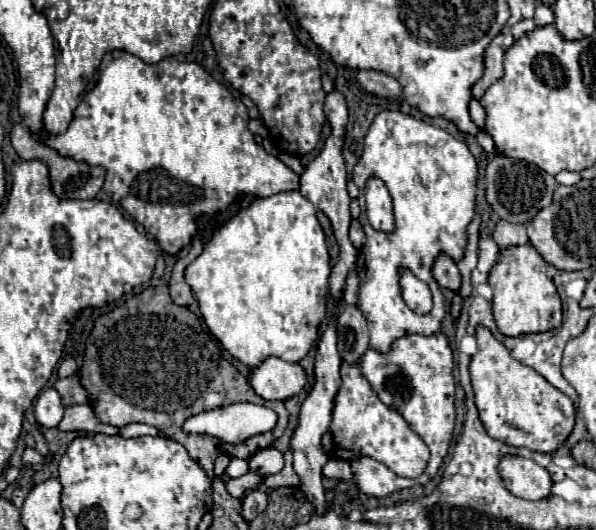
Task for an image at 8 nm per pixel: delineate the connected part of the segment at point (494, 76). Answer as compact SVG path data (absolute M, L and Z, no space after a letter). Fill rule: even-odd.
M504 30L488 44L488 48L484 52L484 74L472 88L474 98L480 100L482 94L486 92L486 88L492 86L498 78L502 78L502 58L504 58L506 48L512 46L512 42L514 42L512 34L508 30Z

